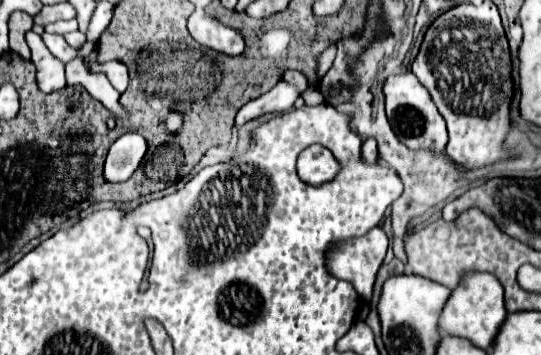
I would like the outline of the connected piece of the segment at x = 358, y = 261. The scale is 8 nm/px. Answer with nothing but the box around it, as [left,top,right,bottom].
[327,226,389,302]

